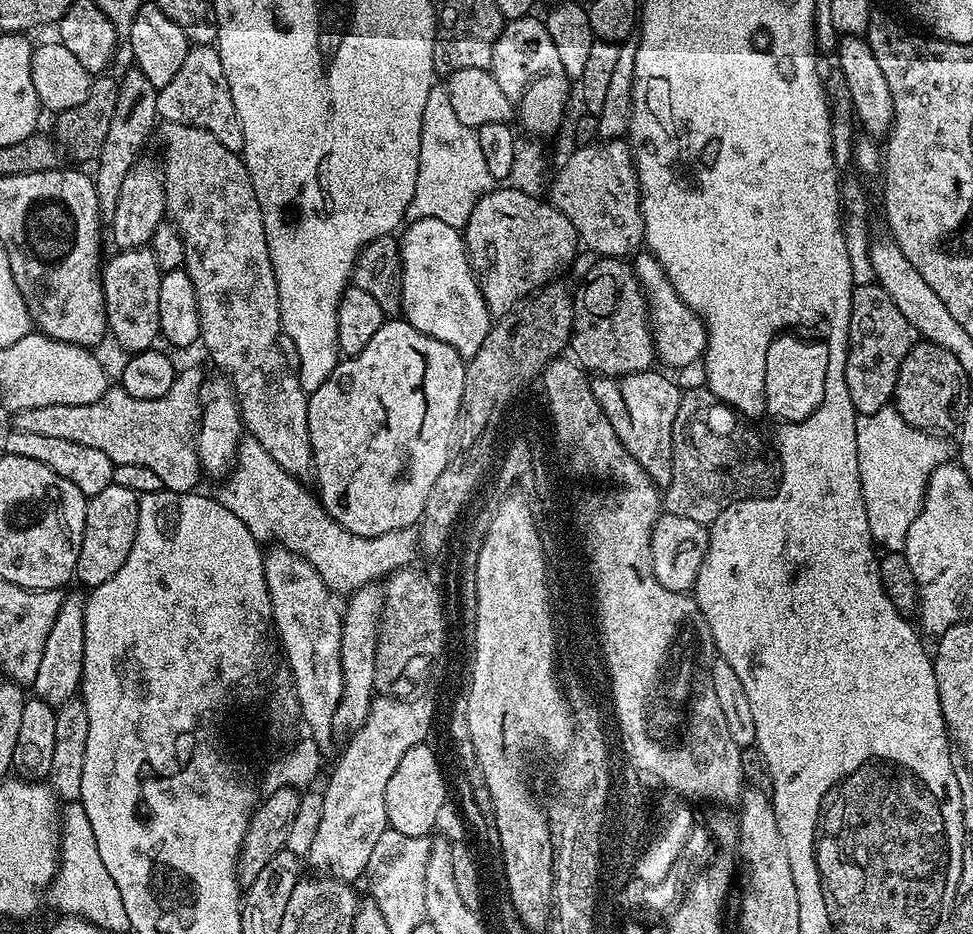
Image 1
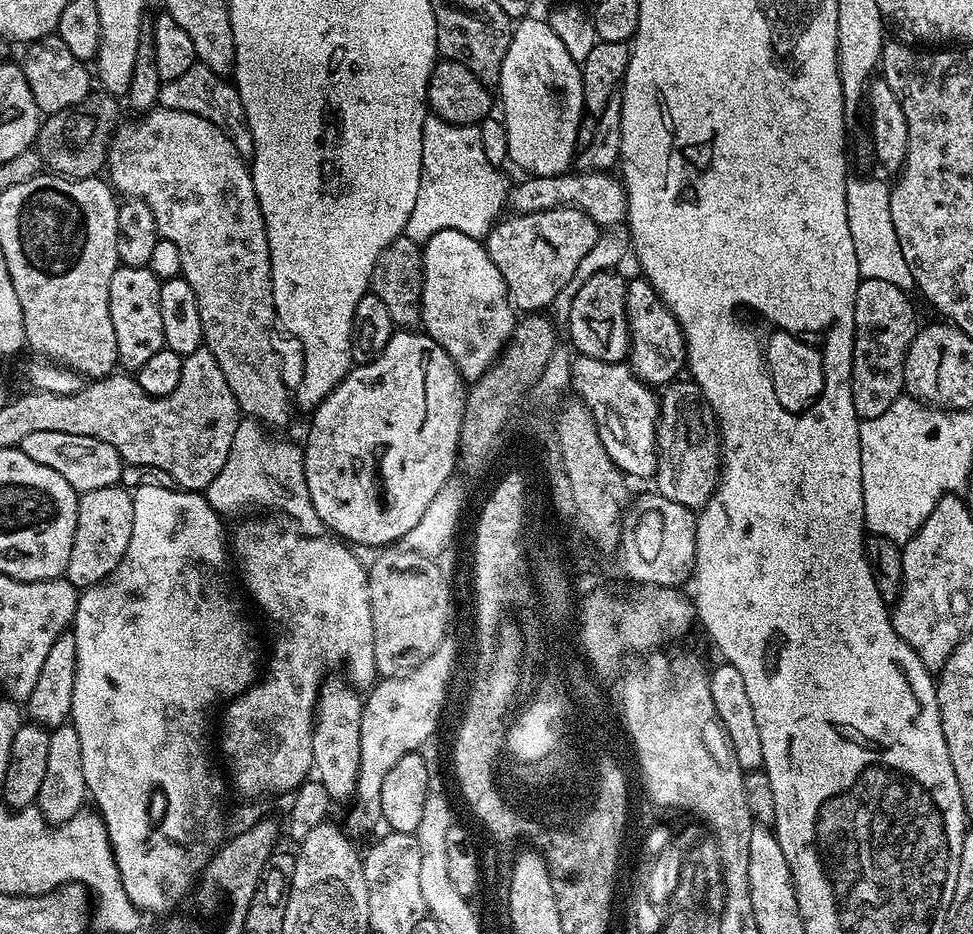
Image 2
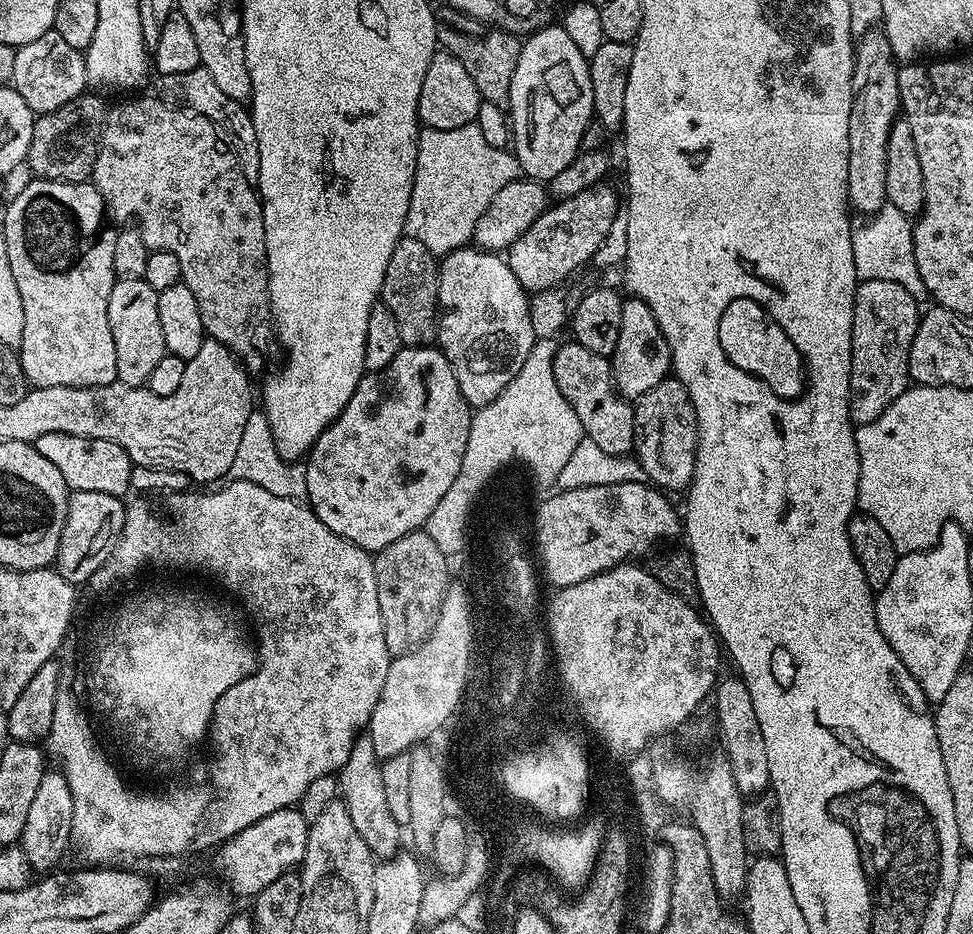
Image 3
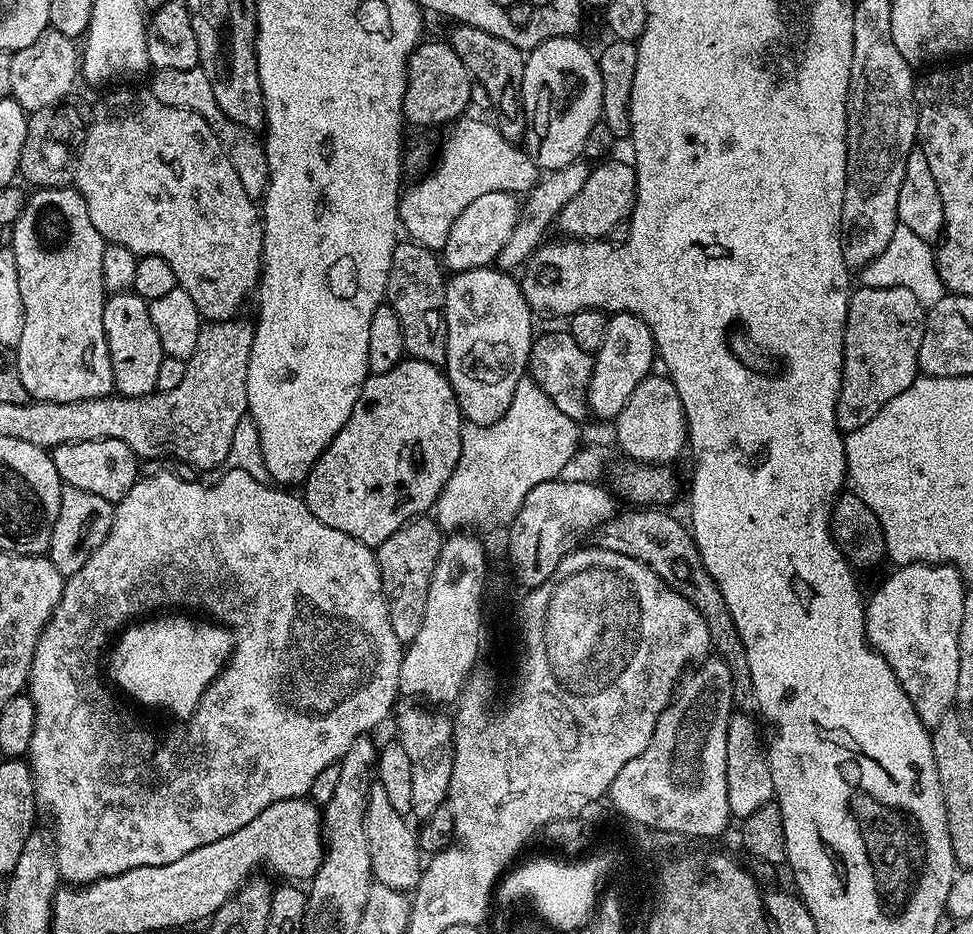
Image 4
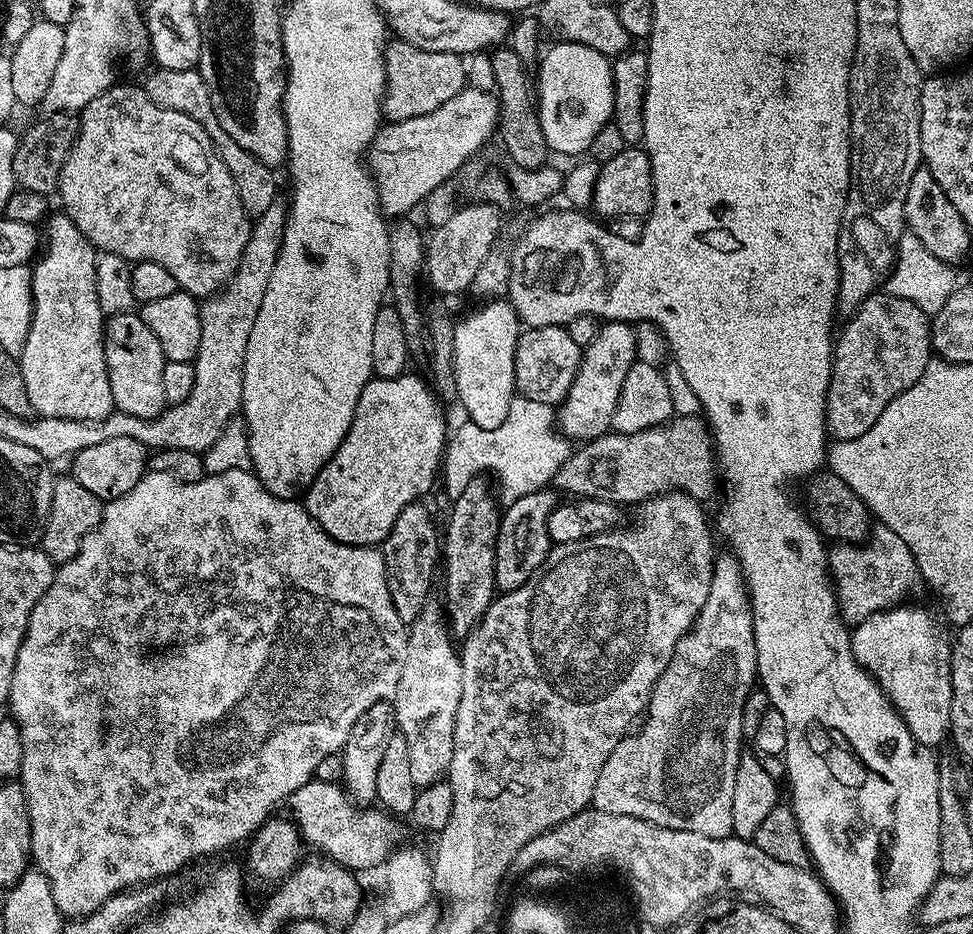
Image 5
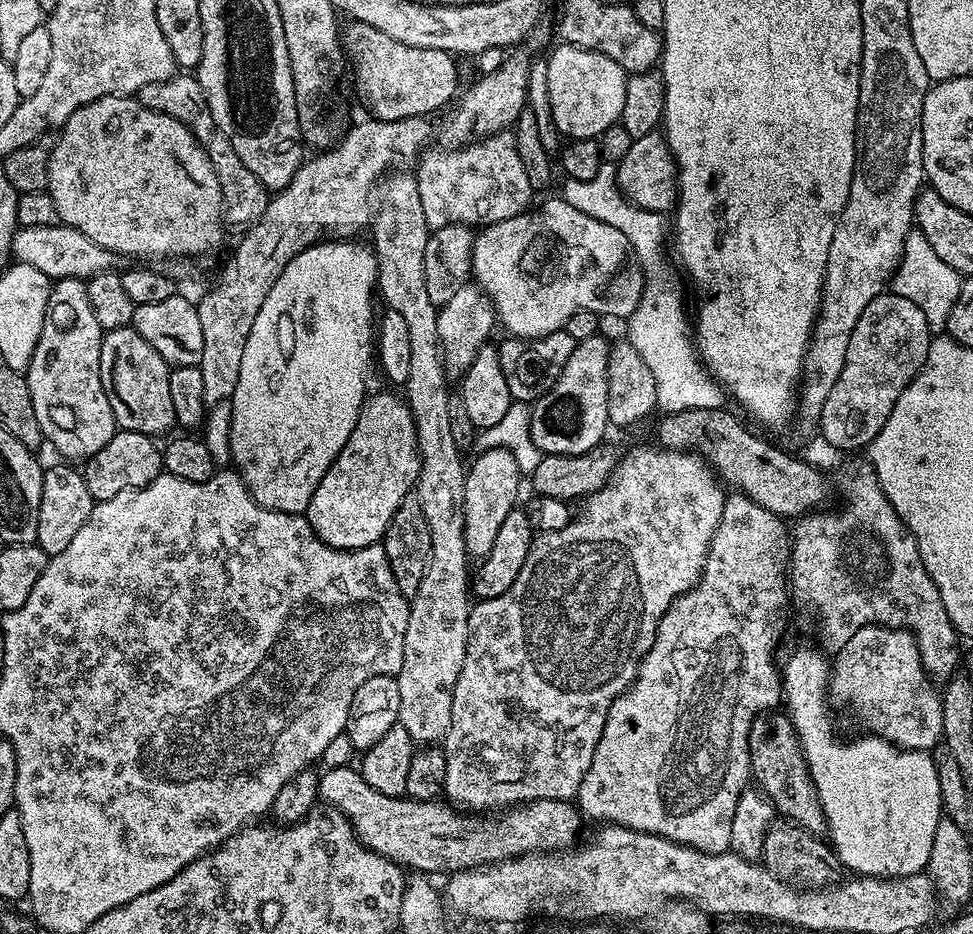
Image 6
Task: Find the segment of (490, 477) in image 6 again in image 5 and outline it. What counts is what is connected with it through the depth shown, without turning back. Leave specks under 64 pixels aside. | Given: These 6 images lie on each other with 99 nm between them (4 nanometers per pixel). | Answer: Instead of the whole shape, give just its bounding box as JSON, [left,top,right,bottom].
[442,478,502,638]

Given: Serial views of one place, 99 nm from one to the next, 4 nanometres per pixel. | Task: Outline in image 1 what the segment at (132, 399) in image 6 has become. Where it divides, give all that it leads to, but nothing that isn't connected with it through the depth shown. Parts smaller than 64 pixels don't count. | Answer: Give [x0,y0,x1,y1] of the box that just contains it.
[100,247,162,353]

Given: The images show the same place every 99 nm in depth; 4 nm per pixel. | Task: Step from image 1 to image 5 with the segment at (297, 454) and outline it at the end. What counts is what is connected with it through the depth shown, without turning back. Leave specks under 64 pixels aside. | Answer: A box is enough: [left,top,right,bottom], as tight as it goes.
[58,83,253,298]

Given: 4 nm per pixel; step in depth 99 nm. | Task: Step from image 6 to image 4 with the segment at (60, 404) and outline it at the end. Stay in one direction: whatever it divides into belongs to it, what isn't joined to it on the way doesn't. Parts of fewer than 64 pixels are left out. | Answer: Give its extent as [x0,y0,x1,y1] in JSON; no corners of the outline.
[10,186,114,404]

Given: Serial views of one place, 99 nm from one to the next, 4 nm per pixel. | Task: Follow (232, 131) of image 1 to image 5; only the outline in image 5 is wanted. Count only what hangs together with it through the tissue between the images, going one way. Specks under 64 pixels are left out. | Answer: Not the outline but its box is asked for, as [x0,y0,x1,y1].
[142,68,277,218]

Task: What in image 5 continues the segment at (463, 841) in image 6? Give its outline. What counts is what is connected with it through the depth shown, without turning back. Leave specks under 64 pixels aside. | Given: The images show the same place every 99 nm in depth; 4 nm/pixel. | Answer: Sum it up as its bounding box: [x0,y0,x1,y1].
[286,779,403,870]

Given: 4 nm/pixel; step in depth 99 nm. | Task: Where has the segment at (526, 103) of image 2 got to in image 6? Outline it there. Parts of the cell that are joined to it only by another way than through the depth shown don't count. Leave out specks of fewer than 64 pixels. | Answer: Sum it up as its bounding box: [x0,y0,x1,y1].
[546,42,628,141]

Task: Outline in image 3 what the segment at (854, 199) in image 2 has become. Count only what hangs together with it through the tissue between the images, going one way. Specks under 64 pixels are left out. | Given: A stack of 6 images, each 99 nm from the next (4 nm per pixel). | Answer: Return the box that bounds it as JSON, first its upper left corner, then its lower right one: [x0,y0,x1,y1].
[852,204,929,302]

